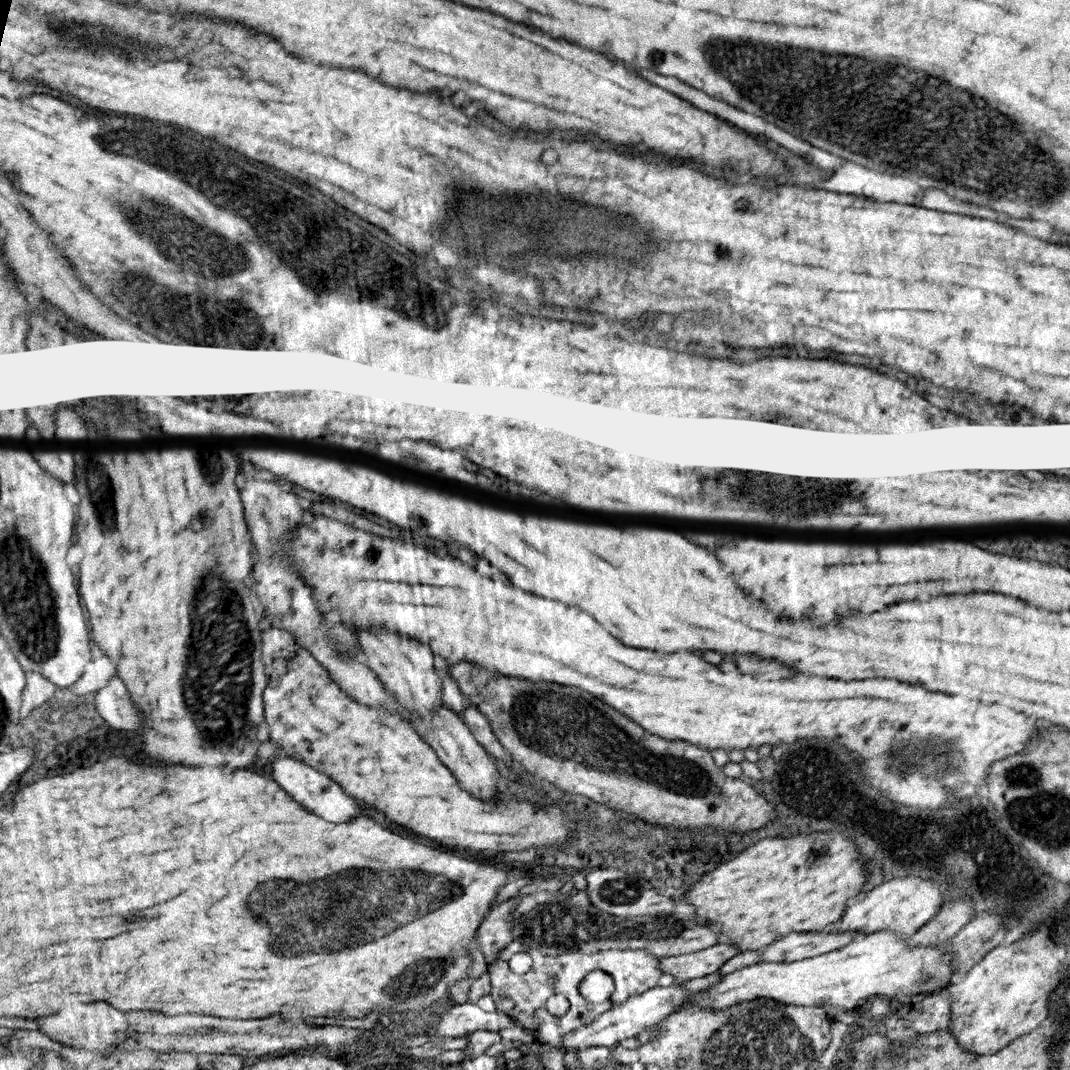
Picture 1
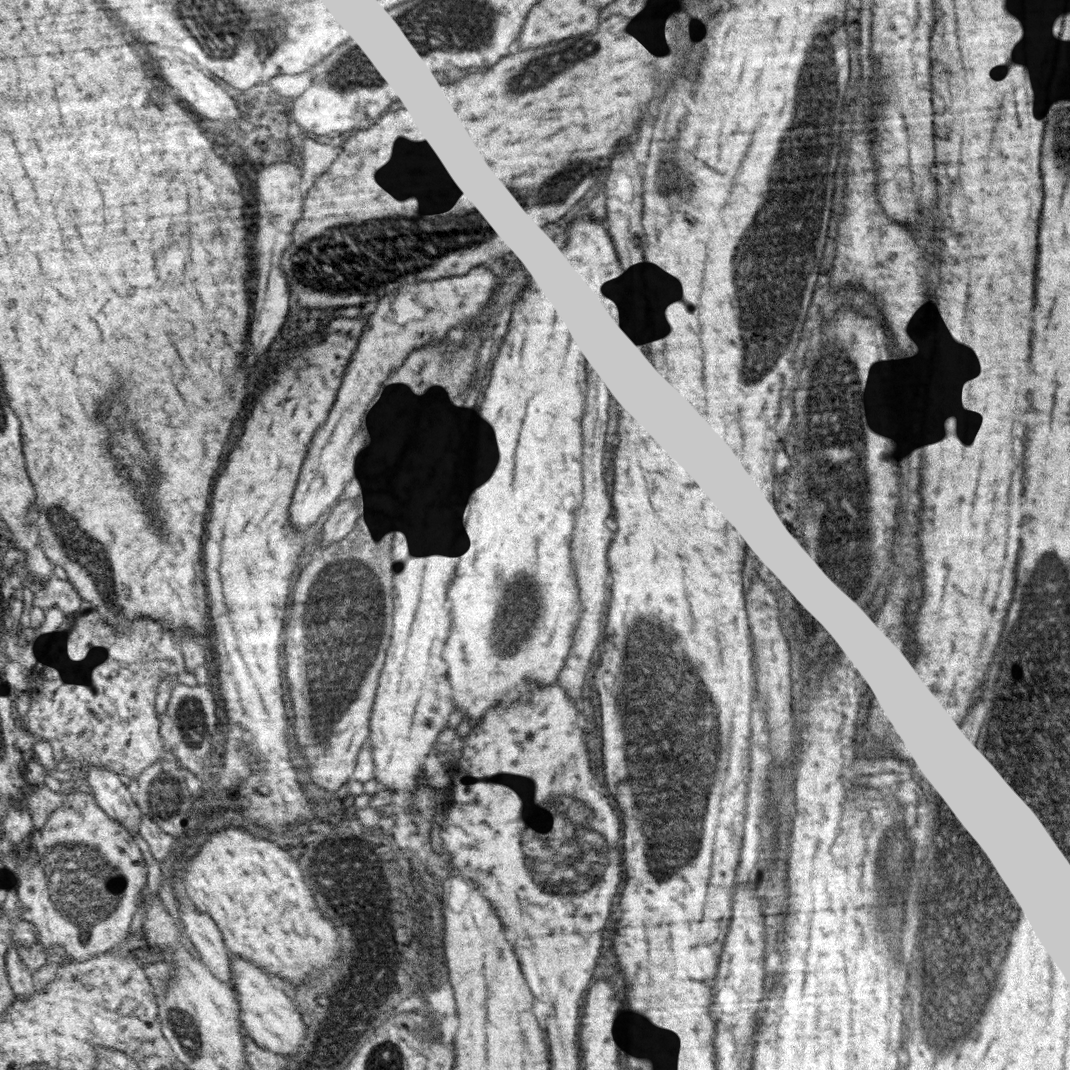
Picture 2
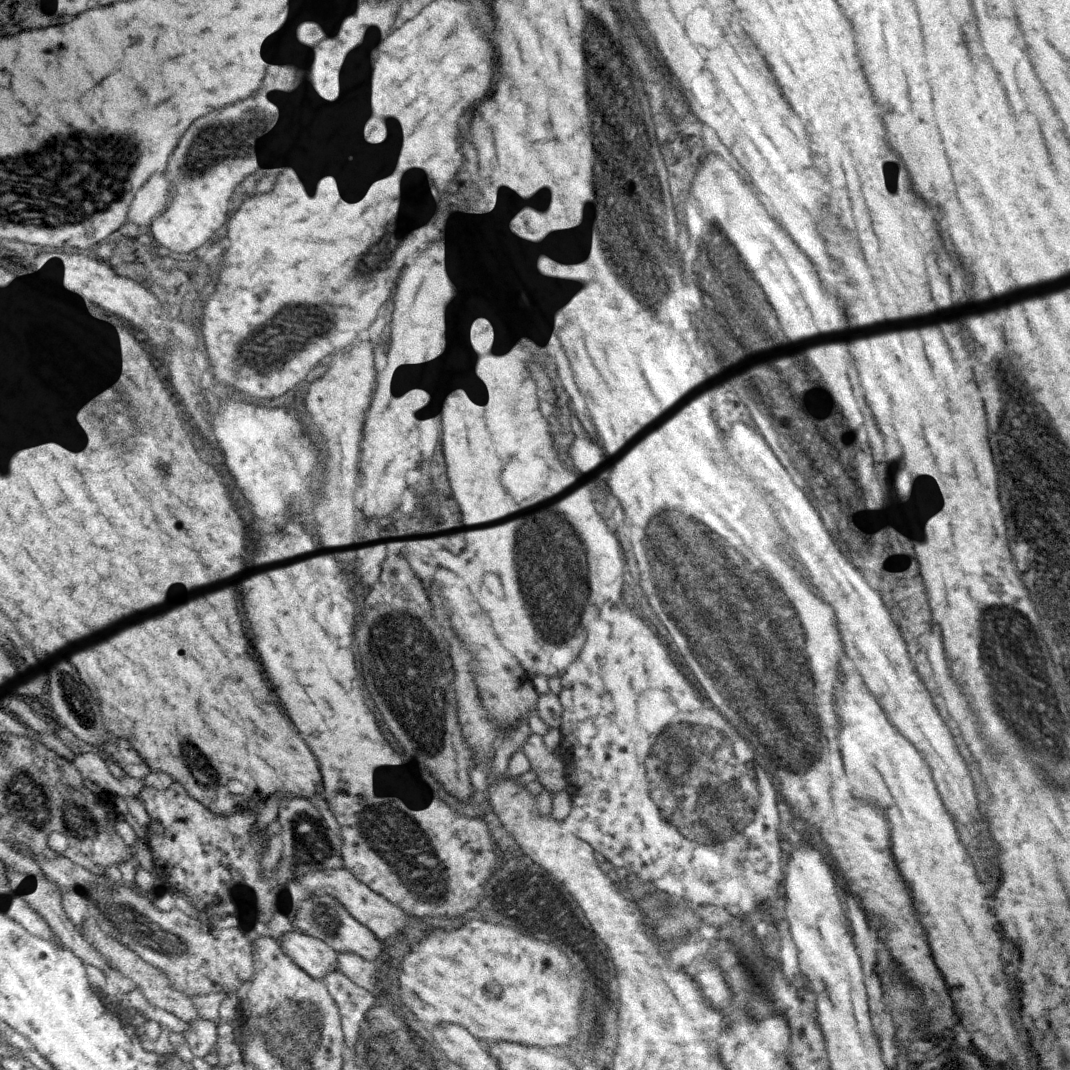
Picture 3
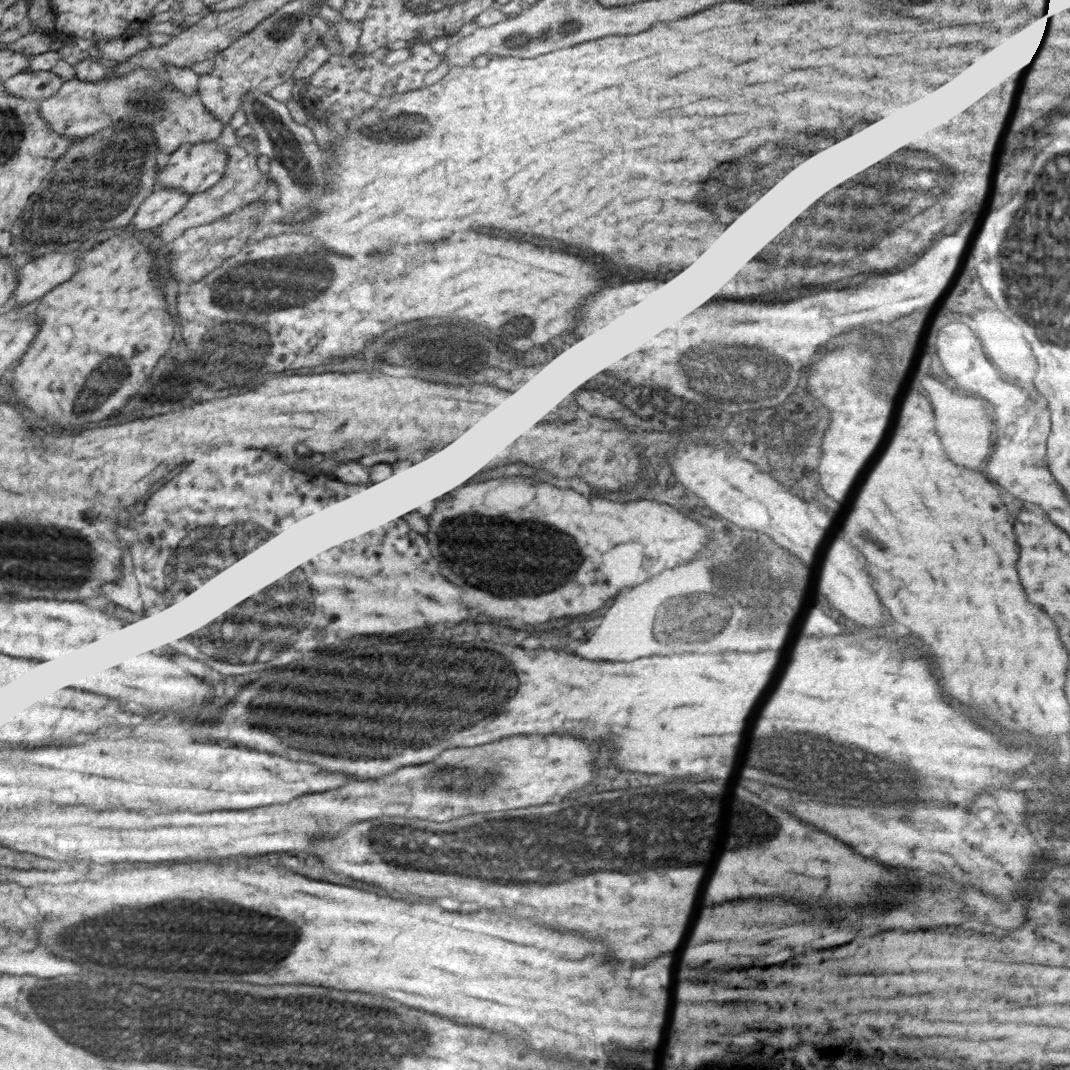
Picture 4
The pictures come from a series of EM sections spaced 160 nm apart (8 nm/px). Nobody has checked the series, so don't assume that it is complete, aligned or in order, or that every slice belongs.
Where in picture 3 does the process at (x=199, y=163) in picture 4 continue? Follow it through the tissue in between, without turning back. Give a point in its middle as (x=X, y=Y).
(x=312, y=954)

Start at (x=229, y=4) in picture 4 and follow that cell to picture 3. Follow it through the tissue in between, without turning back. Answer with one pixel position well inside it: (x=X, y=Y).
(x=42, y=895)

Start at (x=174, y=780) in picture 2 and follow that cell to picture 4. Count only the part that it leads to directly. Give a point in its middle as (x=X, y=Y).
(x=243, y=184)

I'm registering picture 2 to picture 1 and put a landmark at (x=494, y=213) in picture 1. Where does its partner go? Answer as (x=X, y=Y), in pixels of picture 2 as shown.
(x=849, y=411)

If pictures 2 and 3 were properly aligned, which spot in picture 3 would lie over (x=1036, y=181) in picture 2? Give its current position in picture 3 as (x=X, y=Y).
(x=830, y=17)

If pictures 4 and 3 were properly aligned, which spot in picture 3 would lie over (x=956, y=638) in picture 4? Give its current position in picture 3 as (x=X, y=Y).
(x=462, y=101)

